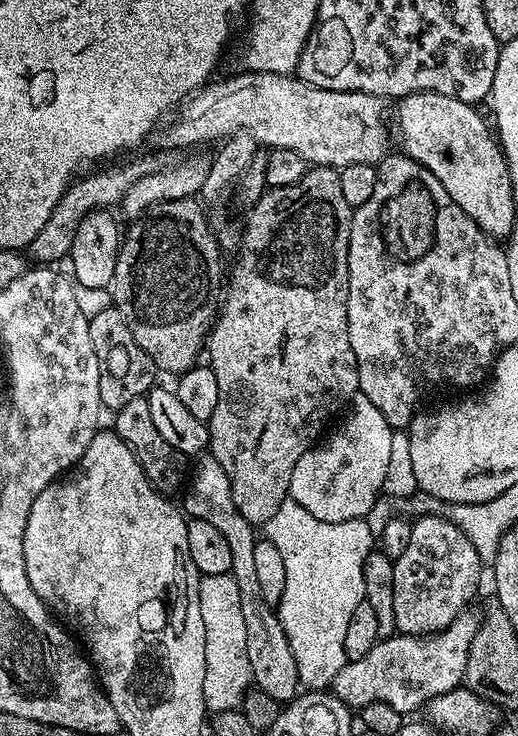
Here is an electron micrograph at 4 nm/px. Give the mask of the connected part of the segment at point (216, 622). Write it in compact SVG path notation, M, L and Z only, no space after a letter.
M210 574L200 577L198 598L202 606L202 626L206 626L204 707L212 714L239 709L252 680L250 662L246 654L246 630L250 624L249 621L244 621L240 584L234 577L232 574Z

